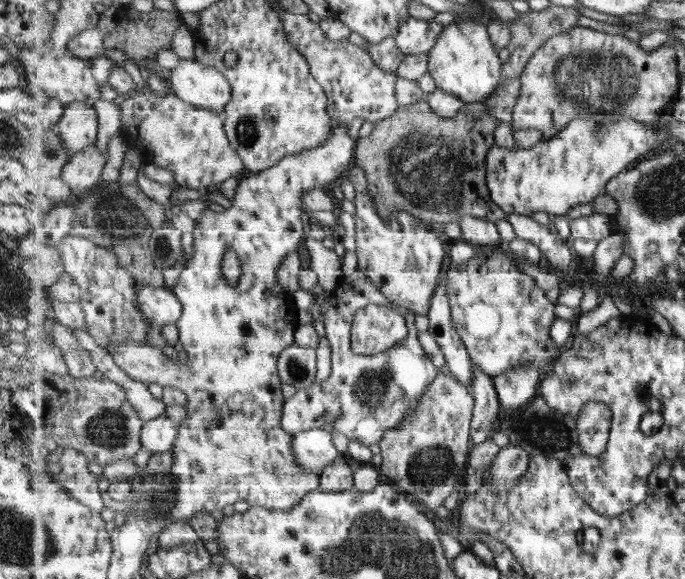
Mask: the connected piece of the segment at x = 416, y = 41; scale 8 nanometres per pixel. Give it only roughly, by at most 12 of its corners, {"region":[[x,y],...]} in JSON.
{"region":[[411,15],[396,42],[406,55],[429,53],[444,26]]}

